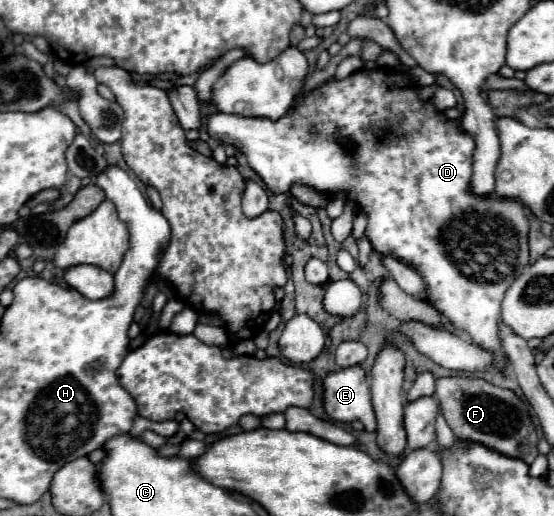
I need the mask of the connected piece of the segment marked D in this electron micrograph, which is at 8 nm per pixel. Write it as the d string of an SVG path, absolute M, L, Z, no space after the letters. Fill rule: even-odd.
M380 67L380 69L360 69L356 73L352 73L350 77L342 79L342 81L330 81L326 85L320 87L320 91L306 95L306 99L294 107L294 111L286 117L282 117L282 121L266 121L266 119L254 119L254 117L238 117L238 115L228 115L228 113L212 113L206 117L204 127L208 131L208 135L214 141L226 143L226 145L234 145L238 147L250 161L252 169L264 179L266 187L272 193L288 193L290 187L294 183L304 183L310 185L322 193L348 193L350 199L354 199L366 213L368 213L368 227L366 227L366 235L372 241L374 249L382 255L390 255L396 257L408 265L412 265L414 269L418 269L418 273L424 277L426 281L426 299L434 301L436 309L446 315L454 327L466 331L472 341L476 345L482 345L484 349L490 349L496 355L496 367L504 367L506 363L506 353L500 347L500 335L498 335L498 321L500 321L500 303L504 299L506 289L514 283L514 279L524 271L524 267L528 265L528 217L526 217L526 209L522 205L518 205L516 201L502 201L498 197L474 197L468 191L468 181L470 181L470 173L472 173L472 151L474 151L474 141L468 133L460 133L458 125L454 121L444 121L440 117L440 113L428 103L428 101L420 101L416 97L416 87L400 73L396 73L392 67ZM350 141L350 153L344 153L342 143Z

